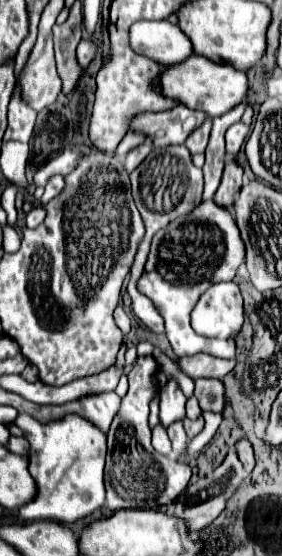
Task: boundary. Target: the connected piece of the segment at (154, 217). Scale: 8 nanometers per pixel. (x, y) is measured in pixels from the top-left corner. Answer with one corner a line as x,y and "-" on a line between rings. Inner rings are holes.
172,145
172,147
164,147
164,149
154,149
130,173
130,181
132,181
134,203
140,211
144,227
146,227
146,235
144,235
142,243
138,245
138,253
136,253
132,273
130,273
132,277
130,277
130,283
128,283
128,293
132,297
132,311
148,329
152,329
154,333
164,333
164,317
158,313
158,309
154,307
154,303
148,297
138,293
136,281
144,271
144,263
146,263
146,257
148,257
148,247
150,247
150,241
152,241
154,233
160,227
166,227
172,219
192,211
202,201
202,169
198,169
192,163
190,151
184,145

